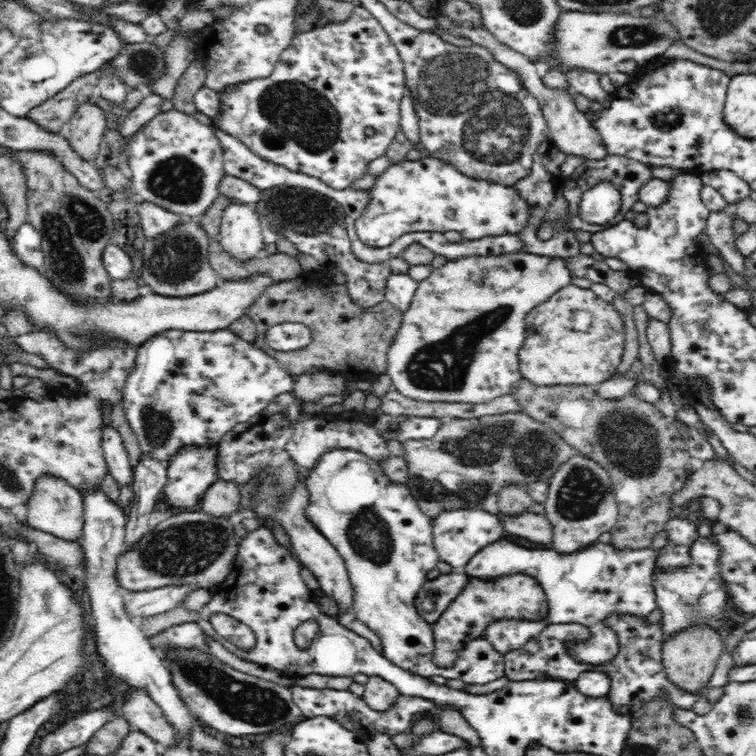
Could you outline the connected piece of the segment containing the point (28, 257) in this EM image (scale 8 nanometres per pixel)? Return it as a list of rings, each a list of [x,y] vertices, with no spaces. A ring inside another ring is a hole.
[[[26,222],[16,230],[13,236],[13,247],[24,264],[44,269],[44,253],[41,249],[41,234],[36,227]]]

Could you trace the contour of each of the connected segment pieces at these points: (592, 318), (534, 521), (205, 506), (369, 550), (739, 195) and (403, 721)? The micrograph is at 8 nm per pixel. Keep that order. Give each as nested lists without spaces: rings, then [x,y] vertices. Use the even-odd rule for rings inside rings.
[[[570,283],[567,287],[556,292],[550,300],[536,306],[526,316],[528,338],[524,348],[520,350],[520,370],[522,376],[538,384],[538,387],[552,386],[552,384],[588,384],[595,386],[612,378],[624,354],[624,323],[618,310],[610,304],[600,300],[588,288],[578,288]]]
[[[498,514],[503,528],[510,534],[516,534],[520,538],[526,538],[532,543],[548,545],[552,542],[552,524],[543,514],[520,514],[516,517]]]
[[[218,479],[201,499],[202,510],[214,517],[229,517],[240,508],[239,485]]]
[[[333,448],[321,454],[310,472],[311,506],[308,520],[331,541],[343,558],[353,588],[353,609],[360,620],[382,641],[382,653],[392,664],[424,677],[443,676],[466,684],[486,684],[505,676],[504,655],[486,638],[467,644],[451,667],[438,667],[433,661],[433,624],[419,615],[414,600],[427,581],[426,574],[441,562],[433,542],[433,519],[424,515],[406,484],[394,484],[378,462],[348,448]]]
[[[716,169],[706,174],[700,174],[699,177],[703,184],[715,188],[730,204],[734,204],[750,194],[750,185],[731,170]]]
[[[296,686],[289,688],[294,704],[300,704],[299,709],[303,713],[304,718],[314,717],[332,717],[334,720],[340,720],[344,728],[351,729],[355,733],[365,733],[367,736],[373,733],[386,733],[397,735],[403,732],[408,732],[413,725],[416,716],[424,716],[424,714],[436,714],[440,705],[427,698],[417,696],[404,696],[399,694],[396,702],[382,712],[372,710],[367,702],[360,696],[354,695],[347,689],[338,689],[332,687],[304,688]]]

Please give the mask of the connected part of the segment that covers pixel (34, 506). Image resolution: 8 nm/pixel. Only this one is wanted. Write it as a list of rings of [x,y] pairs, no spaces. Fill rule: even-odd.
[[[42,474],[34,484],[34,493],[29,499],[26,524],[62,540],[78,540],[84,525],[84,502],[81,492],[64,481],[63,477]]]

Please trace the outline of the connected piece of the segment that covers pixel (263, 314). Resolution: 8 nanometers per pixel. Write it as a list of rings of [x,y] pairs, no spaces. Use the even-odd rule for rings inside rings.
[[[319,267],[314,270],[302,270],[297,278],[289,281],[274,282],[271,288],[256,302],[250,304],[245,315],[249,316],[256,325],[257,334],[253,343],[261,348],[272,358],[276,359],[280,366],[288,371],[291,375],[301,375],[308,373],[310,368],[314,366],[328,366],[330,370],[338,370],[344,372],[344,376],[352,378],[356,374],[384,374],[387,372],[387,350],[394,342],[396,335],[399,334],[400,325],[402,324],[402,314],[396,310],[387,300],[378,304],[372,304],[368,308],[367,305],[358,305],[351,296],[351,290],[345,285],[336,284],[329,276],[327,269]],[[314,272],[314,280],[307,280],[304,274]],[[284,322],[299,322],[310,329],[311,345],[299,348],[298,350],[280,351],[272,349],[266,343],[266,330],[276,324],[284,324]]]

